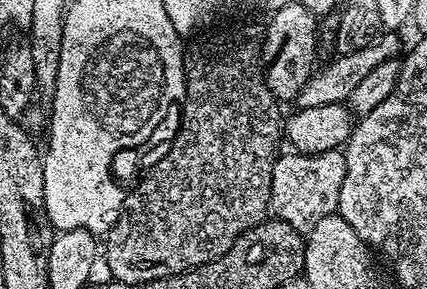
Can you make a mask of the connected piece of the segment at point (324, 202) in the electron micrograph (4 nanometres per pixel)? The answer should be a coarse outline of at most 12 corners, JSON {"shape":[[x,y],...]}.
{"shape":[[279,154],[273,218],[308,233],[337,212],[346,156]]}

